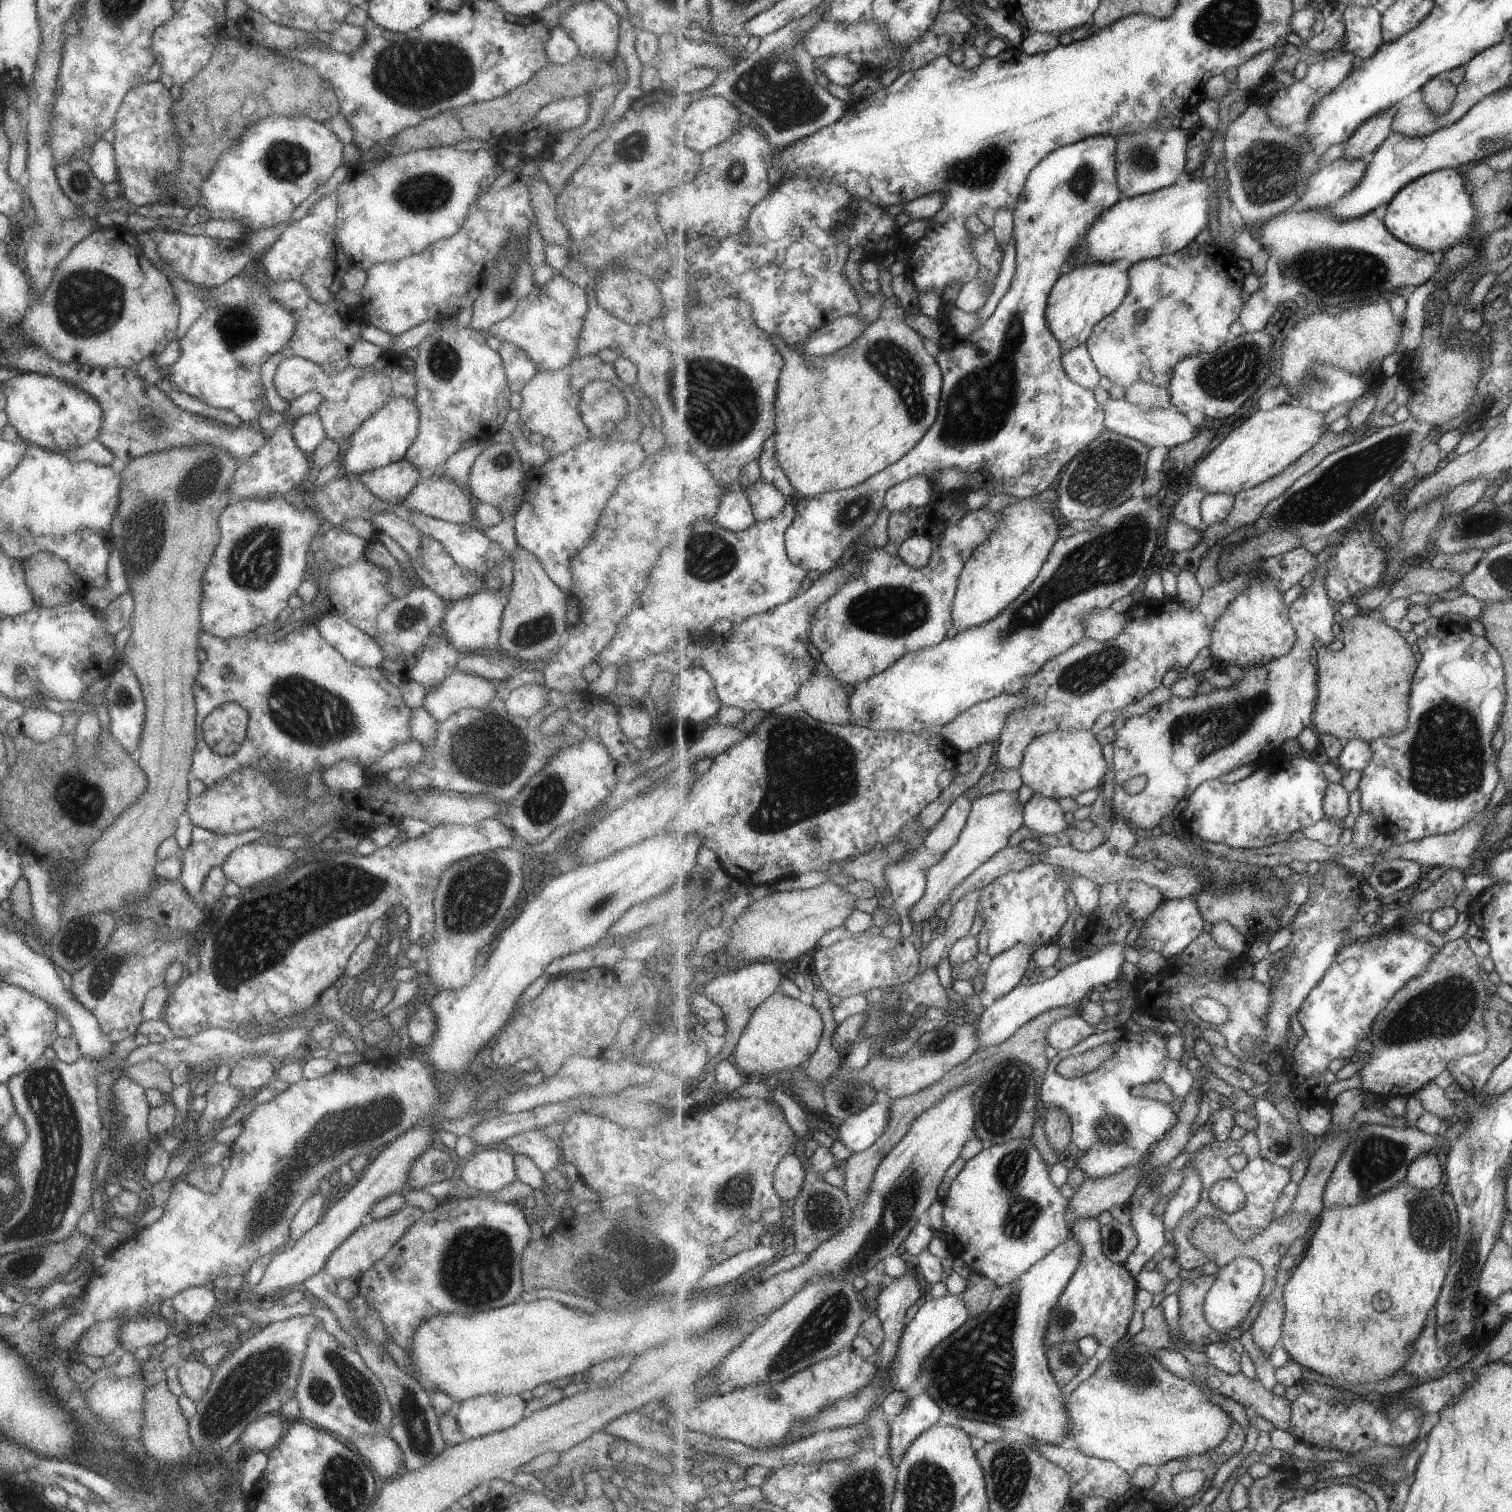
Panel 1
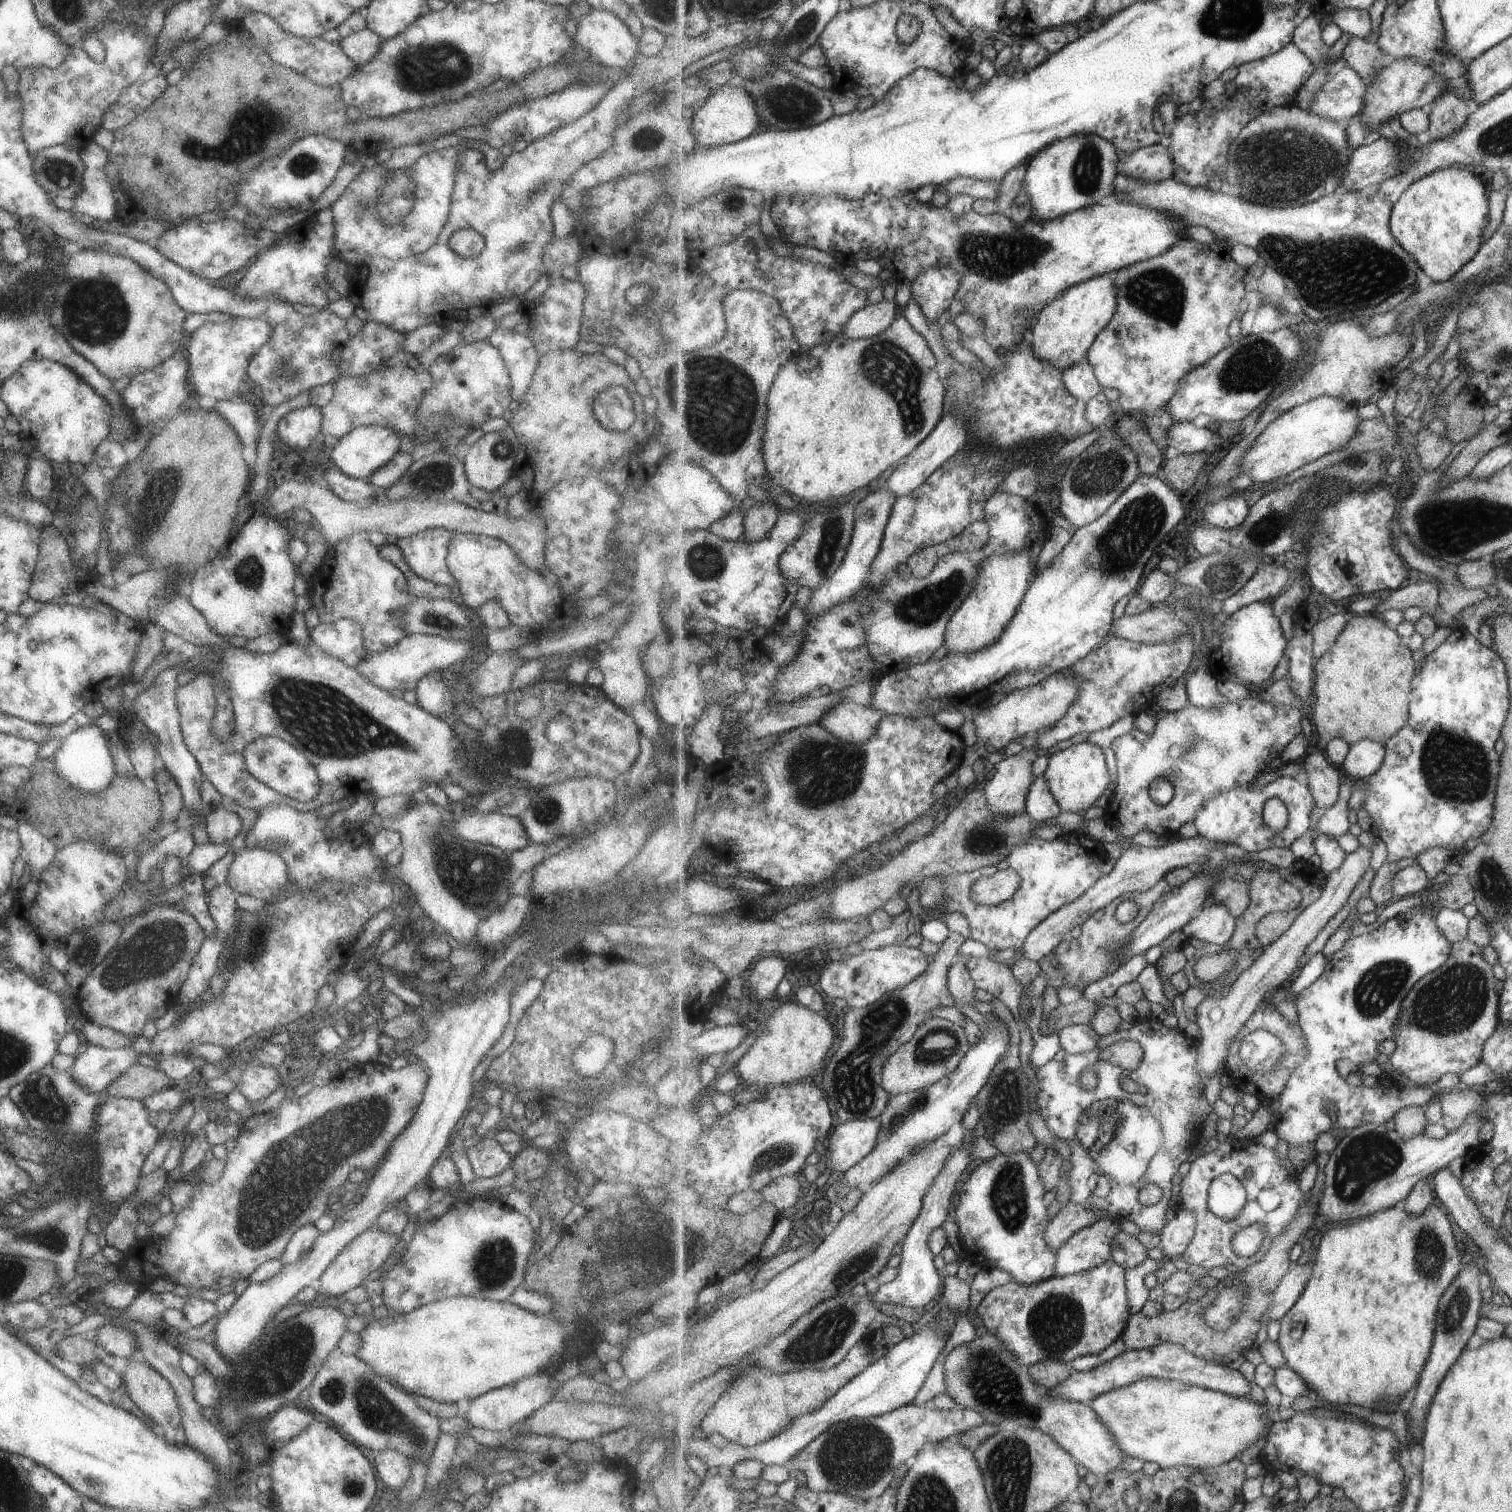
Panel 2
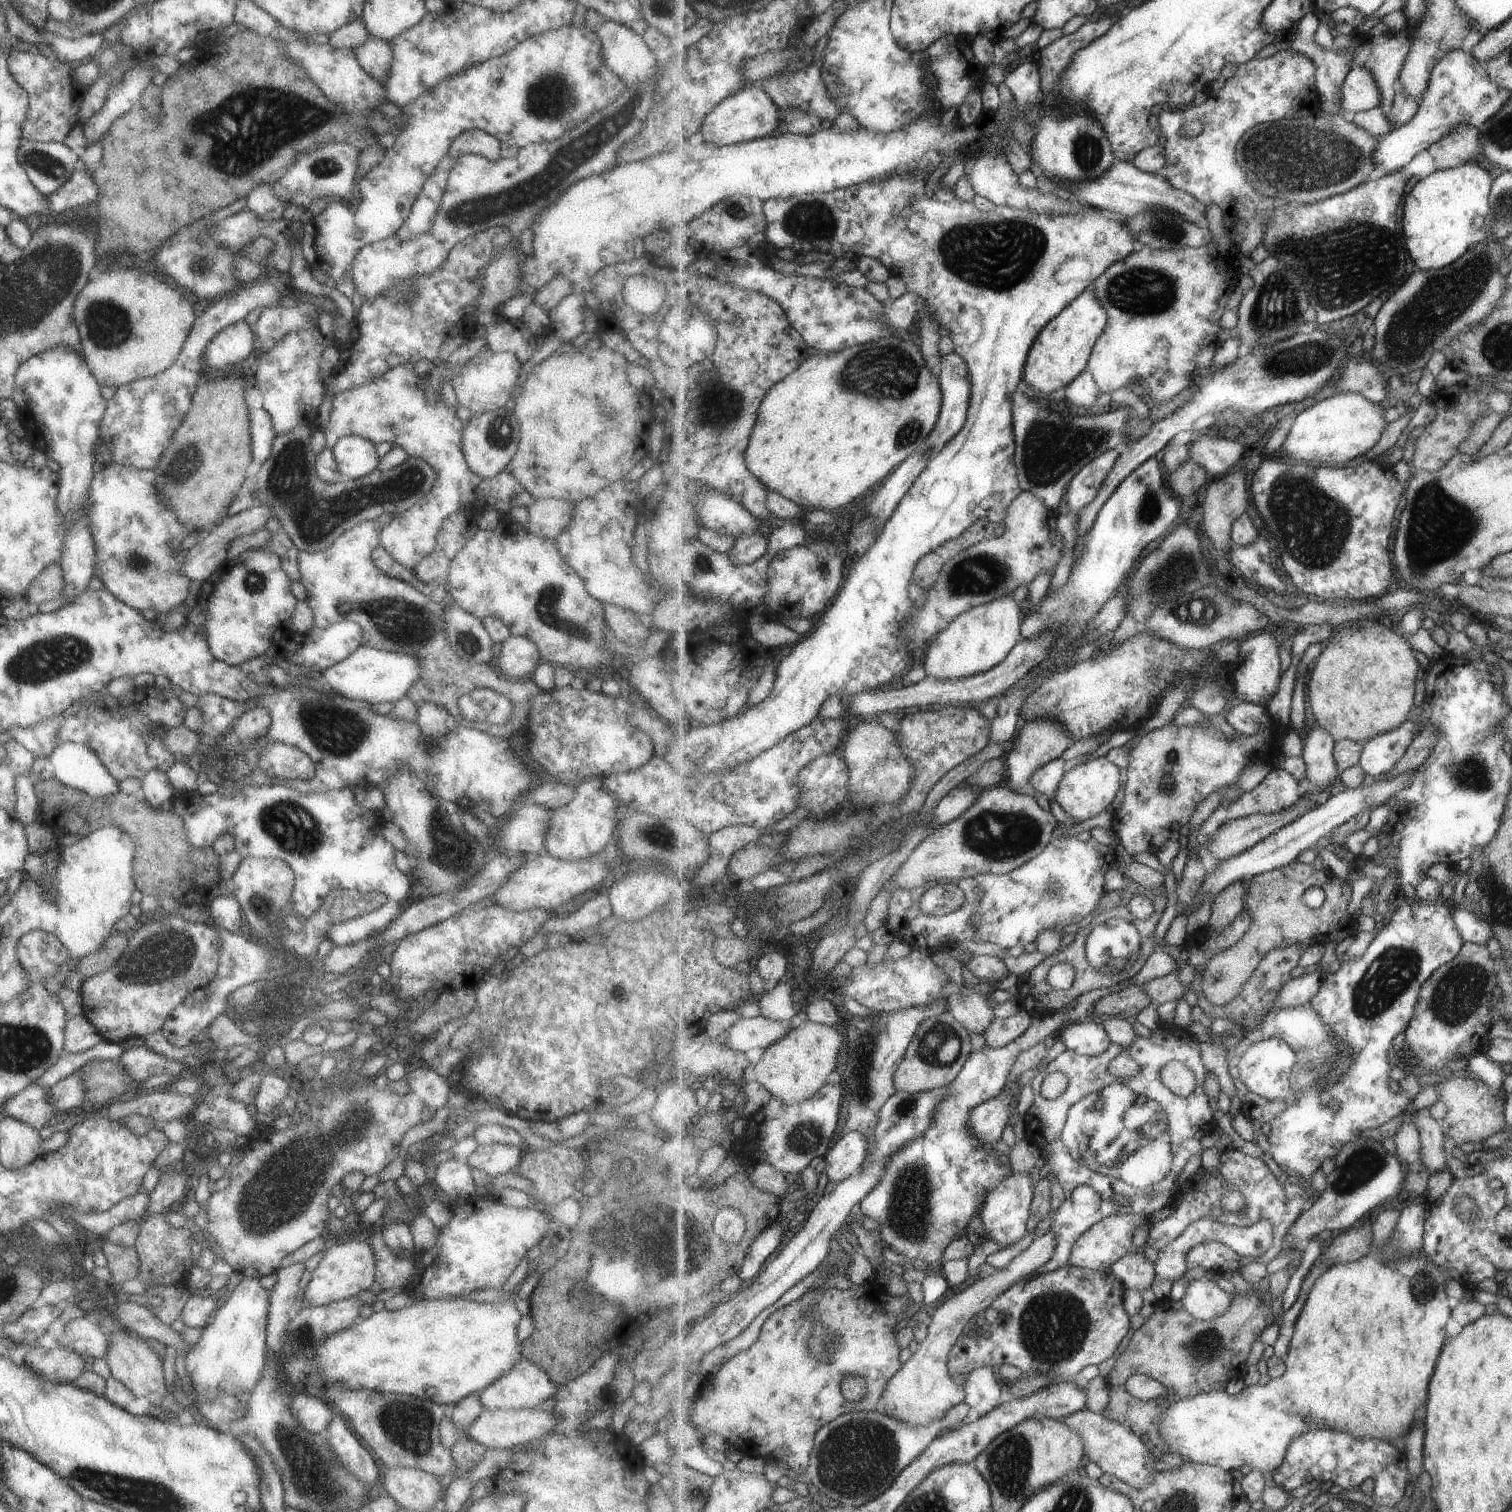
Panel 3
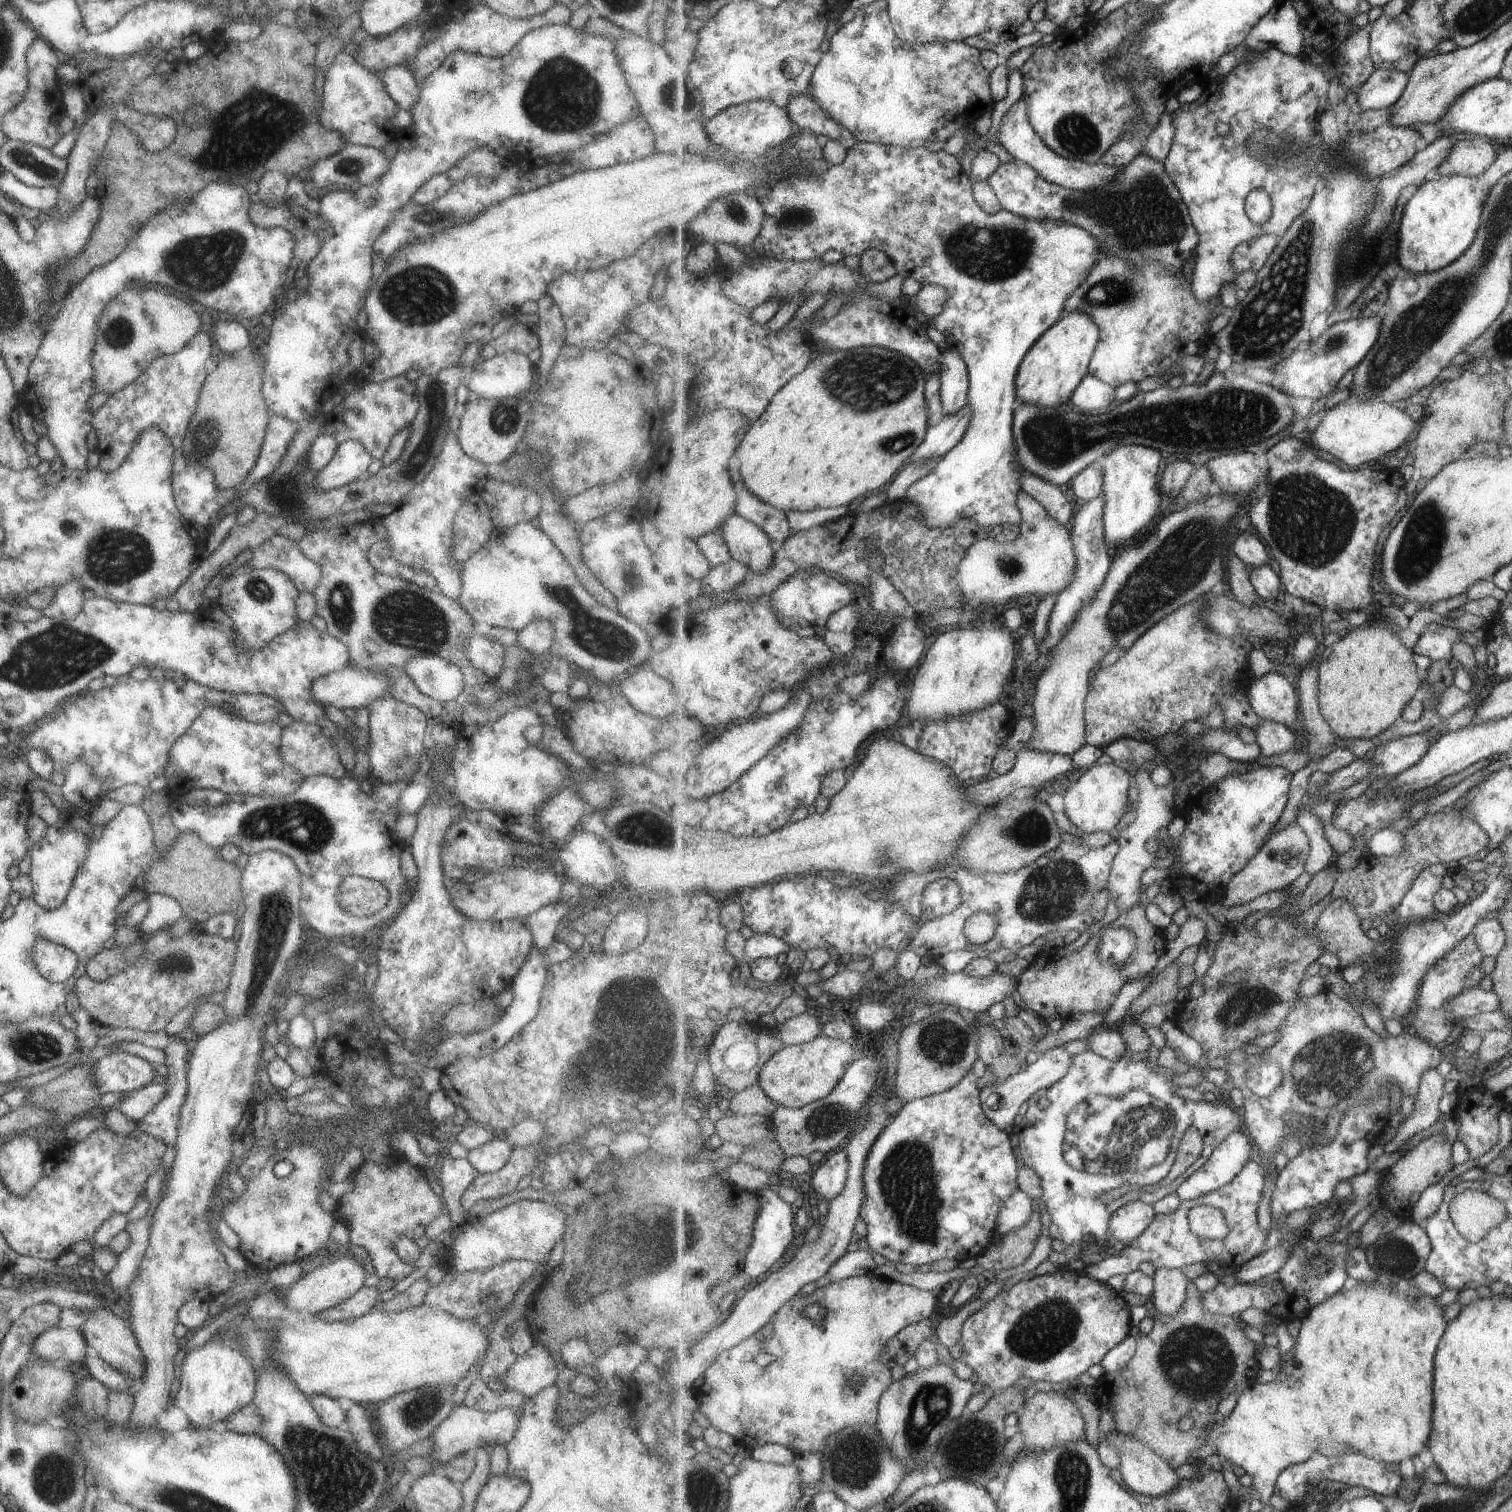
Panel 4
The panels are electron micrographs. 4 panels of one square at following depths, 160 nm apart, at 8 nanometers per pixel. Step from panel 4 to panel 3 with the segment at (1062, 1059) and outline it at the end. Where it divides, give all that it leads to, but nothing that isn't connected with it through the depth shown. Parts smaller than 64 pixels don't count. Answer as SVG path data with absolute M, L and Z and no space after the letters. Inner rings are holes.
M1017 1081L1013 1082L1001 1094L975 1106L969 1116L969 1128L973 1136L977 1136L983 1144L993 1144L993 1146L999 1144L1001 1134L1011 1120L1011 1110L1019 1102L1021 1089Z

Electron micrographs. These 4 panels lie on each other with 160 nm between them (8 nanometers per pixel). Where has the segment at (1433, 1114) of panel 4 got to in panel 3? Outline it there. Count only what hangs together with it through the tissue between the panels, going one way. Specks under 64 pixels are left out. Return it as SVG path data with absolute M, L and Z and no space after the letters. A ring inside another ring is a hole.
M1429 1107L1416 1109L1411 1120L1417 1124L1421 1137L1421 1158L1427 1166L1429 1174L1449 1170L1447 1166L1447 1153L1443 1150L1443 1138L1446 1134L1440 1121L1431 1116Z

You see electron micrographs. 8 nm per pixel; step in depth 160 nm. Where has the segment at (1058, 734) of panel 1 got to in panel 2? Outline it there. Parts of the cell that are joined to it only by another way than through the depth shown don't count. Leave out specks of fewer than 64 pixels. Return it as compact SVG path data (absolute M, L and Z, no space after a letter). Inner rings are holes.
M1088 741L1073 744L1049 757L1048 767L1043 776L1049 784L1049 790L1055 796L1055 801L1065 813L1085 812L1095 807L1097 800L1107 792L1111 784L1111 774L1105 762L1104 749Z

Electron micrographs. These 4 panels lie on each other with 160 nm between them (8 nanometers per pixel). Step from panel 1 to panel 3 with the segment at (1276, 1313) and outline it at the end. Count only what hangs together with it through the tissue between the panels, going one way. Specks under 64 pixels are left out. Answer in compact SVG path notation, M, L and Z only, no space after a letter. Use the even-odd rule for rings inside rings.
M1365 1222L1359 1228L1335 1235L1331 1239L1329 1248L1320 1257L1324 1257L1328 1263L1337 1264L1359 1260L1361 1256L1367 1256L1367 1252L1371 1250L1369 1244L1373 1240L1373 1224L1374 1222Z

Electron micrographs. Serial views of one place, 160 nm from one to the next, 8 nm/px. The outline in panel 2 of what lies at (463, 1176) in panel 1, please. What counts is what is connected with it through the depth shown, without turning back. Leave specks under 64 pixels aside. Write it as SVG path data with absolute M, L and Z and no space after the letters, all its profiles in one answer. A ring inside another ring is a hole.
M483 1137L466 1151L475 1178L491 1178L510 1166L512 1155L507 1154L494 1139Z

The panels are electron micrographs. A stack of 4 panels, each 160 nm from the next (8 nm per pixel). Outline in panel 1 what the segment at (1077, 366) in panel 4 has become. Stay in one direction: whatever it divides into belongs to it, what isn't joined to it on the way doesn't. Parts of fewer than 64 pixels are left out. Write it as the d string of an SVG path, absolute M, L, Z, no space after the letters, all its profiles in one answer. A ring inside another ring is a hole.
M1087 263L1065 270L1049 295L1046 319L1049 330L1062 344L1062 351L1086 344L1097 324L1112 315L1128 295L1130 278L1128 271L1122 271L1116 265Z

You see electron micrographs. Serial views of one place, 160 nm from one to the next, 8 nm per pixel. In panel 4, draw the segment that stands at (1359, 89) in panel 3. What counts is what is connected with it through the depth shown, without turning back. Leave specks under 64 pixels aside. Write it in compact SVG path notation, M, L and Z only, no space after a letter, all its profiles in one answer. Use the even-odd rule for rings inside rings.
M1377 69L1357 91L1357 102L1363 111L1388 109L1403 96L1409 81L1410 73Z

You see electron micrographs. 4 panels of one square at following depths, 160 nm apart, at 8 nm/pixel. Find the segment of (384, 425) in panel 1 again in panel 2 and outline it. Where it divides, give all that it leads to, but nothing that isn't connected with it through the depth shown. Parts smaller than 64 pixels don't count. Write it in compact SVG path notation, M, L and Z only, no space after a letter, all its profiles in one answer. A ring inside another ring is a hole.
M368 425L355 428L351 433L345 434L331 450L330 461L333 467L353 479L366 481L377 468L391 460L399 452L399 444L404 439L387 426Z

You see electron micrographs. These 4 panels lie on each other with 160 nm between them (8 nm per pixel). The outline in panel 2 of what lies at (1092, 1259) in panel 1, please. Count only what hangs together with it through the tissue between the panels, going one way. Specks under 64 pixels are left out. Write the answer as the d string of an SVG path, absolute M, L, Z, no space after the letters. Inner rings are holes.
M1112 1259L1091 1270L1063 1277L1052 1277L1039 1284L1019 1284L1013 1280L993 1288L981 1301L976 1312L983 1325L993 1332L999 1342L1021 1358L1023 1364L1032 1365L1042 1360L1063 1360L1071 1363L1079 1356L1101 1354L1117 1338L1121 1338L1132 1318L1129 1292L1126 1280L1127 1269Z

